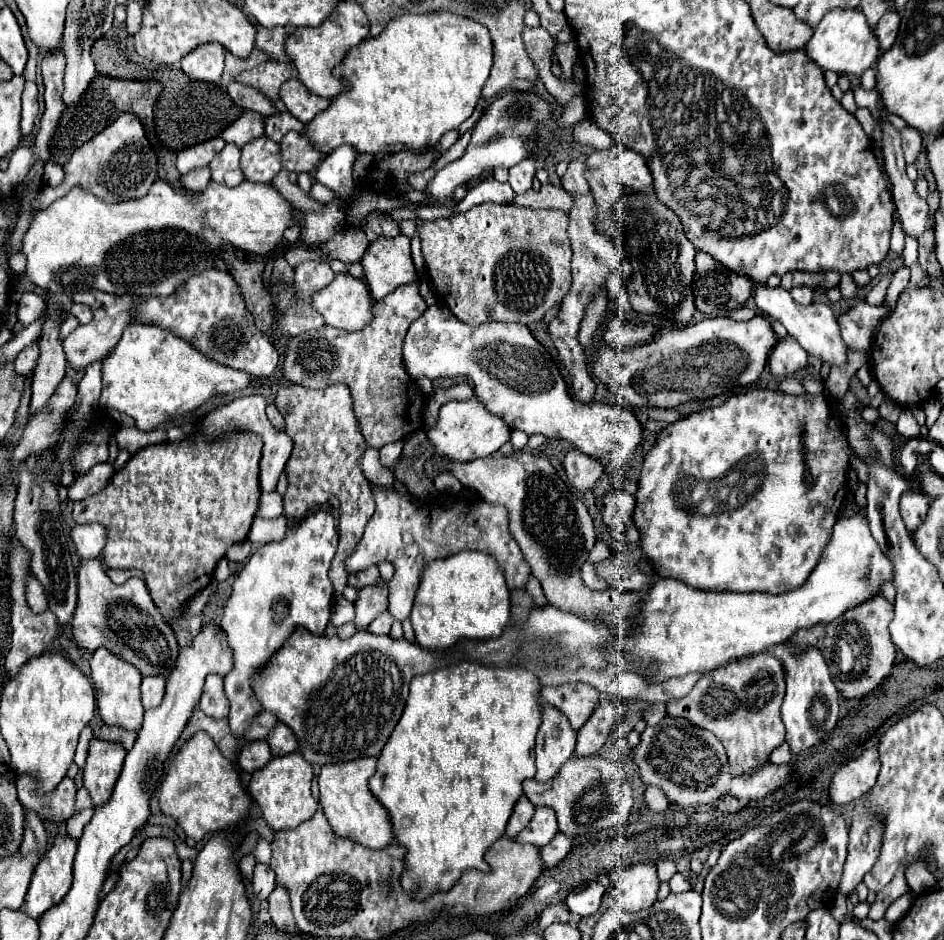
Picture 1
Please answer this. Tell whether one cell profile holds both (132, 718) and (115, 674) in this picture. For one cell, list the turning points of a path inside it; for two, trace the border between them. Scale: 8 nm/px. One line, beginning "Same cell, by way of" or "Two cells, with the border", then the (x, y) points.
Same cell, by way of (125, 709)

